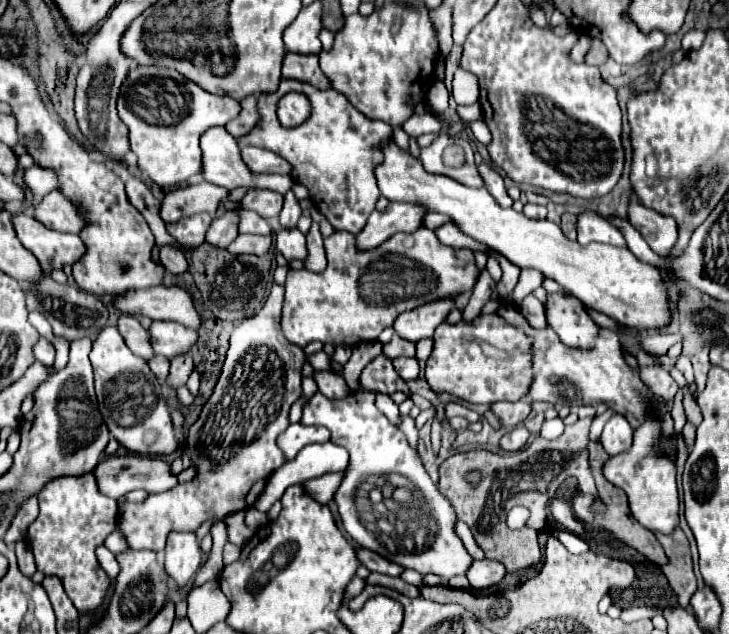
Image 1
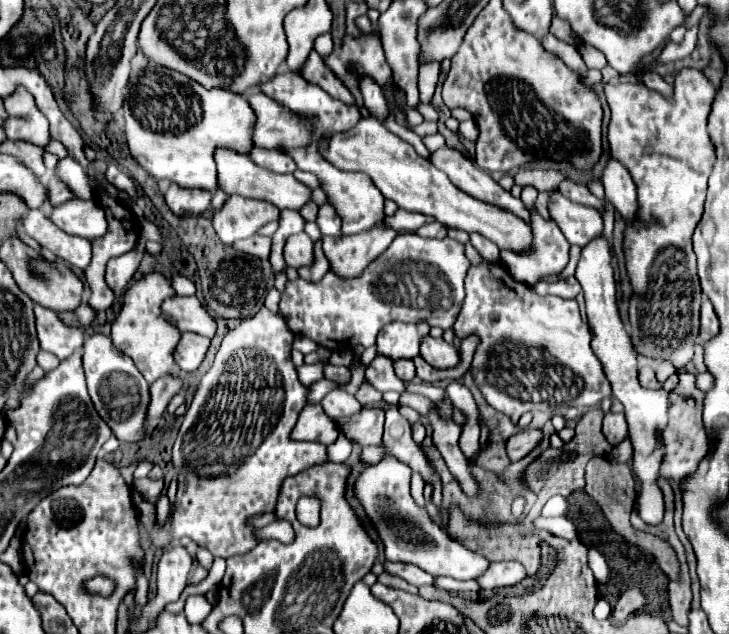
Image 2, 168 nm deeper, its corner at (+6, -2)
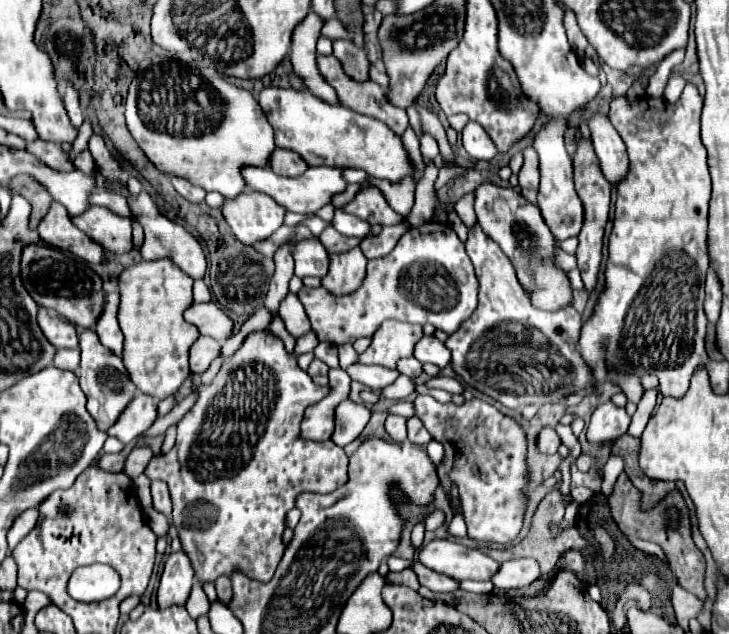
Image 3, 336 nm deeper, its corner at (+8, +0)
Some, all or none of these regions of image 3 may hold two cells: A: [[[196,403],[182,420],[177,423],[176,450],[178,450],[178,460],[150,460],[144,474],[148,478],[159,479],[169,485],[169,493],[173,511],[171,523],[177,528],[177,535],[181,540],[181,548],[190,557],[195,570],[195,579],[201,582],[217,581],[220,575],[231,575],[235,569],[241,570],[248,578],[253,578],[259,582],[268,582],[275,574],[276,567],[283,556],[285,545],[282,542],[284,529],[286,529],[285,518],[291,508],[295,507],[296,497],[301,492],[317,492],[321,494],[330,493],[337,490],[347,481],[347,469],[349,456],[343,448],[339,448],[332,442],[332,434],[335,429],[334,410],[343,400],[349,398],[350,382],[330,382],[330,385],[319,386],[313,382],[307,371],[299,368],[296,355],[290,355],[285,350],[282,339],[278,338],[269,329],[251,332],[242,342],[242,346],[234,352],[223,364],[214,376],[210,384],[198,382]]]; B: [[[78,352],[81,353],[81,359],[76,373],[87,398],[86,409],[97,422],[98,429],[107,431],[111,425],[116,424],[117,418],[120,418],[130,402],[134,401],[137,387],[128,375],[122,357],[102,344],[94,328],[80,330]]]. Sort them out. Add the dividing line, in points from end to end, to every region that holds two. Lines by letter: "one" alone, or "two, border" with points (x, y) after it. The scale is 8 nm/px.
A: two, border (329, 385), (329, 394), (312, 403), (303, 412), (299, 433), (308, 439), (331, 439)
B: one

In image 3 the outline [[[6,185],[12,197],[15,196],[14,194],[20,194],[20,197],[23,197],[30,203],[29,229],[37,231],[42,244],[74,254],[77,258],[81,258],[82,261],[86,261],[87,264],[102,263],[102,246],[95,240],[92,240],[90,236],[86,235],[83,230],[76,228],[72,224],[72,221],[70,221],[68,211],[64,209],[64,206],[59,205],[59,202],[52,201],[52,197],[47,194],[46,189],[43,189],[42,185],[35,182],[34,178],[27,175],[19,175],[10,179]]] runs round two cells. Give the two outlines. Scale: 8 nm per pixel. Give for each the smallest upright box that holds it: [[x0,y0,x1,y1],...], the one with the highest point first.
[[6,175,52,230],[36,202,102,264]]

